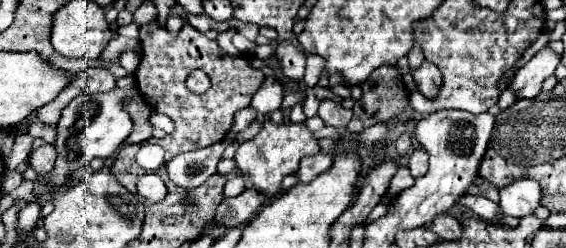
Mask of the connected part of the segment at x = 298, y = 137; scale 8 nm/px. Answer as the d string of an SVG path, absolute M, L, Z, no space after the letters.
M269 118L263 122L261 132L249 140L243 142L237 152L235 152L235 162L239 166L239 170L243 172L245 180L249 180L249 184L259 190L261 194L265 194L267 198L273 198L279 194L281 190L281 182L287 174L293 174L299 170L299 162L303 156L311 156L319 152L319 142L313 138L311 130L307 128L307 124L275 124Z

